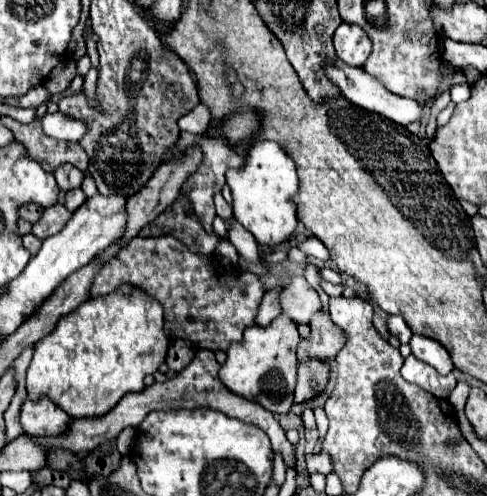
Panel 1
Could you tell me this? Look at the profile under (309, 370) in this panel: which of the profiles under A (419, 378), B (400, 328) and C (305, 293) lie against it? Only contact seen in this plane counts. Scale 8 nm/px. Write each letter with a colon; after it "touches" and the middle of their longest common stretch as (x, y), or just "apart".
A: apart
B: apart
C: apart

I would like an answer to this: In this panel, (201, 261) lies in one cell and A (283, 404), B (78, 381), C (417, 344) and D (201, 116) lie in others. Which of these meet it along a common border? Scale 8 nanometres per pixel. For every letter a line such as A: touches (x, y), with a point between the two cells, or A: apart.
A: touches (242, 337)
B: touches (149, 295)
C: apart
D: apart

